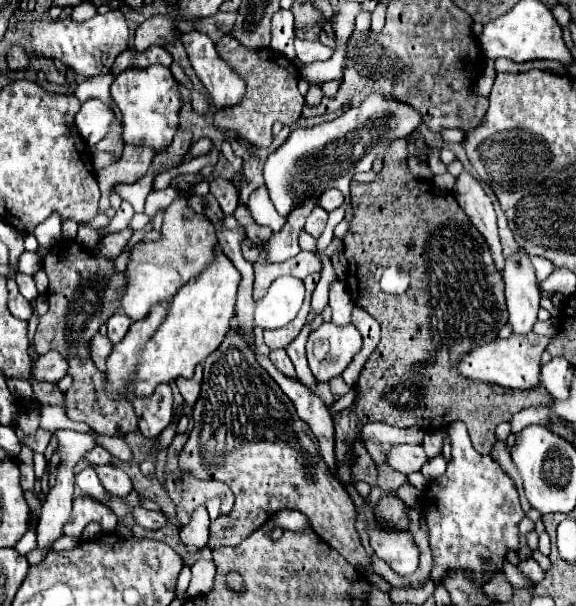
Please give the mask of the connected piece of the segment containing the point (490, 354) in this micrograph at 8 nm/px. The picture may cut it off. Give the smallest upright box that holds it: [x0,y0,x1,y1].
[456,333,550,389]

